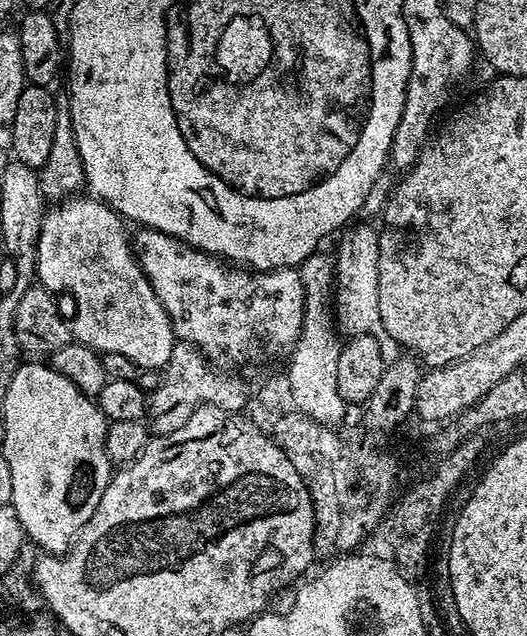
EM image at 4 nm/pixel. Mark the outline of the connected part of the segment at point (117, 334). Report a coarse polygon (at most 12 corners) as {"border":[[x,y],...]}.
{"border":[[120,213],[44,214],[36,279],[76,303],[79,343],[160,370],[172,320]]}

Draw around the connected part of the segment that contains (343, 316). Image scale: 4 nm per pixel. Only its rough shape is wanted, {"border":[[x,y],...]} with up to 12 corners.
{"border":[[355,224],[334,251],[334,324],[402,349],[378,310],[380,232]]}

